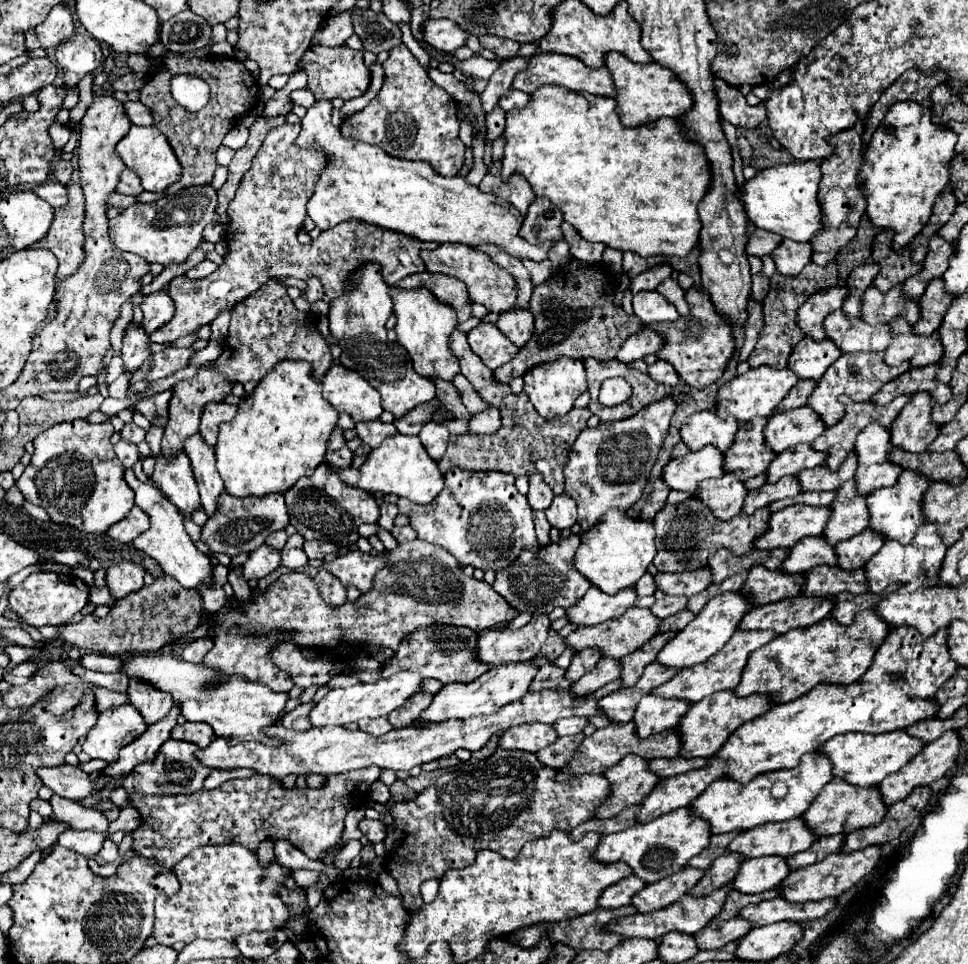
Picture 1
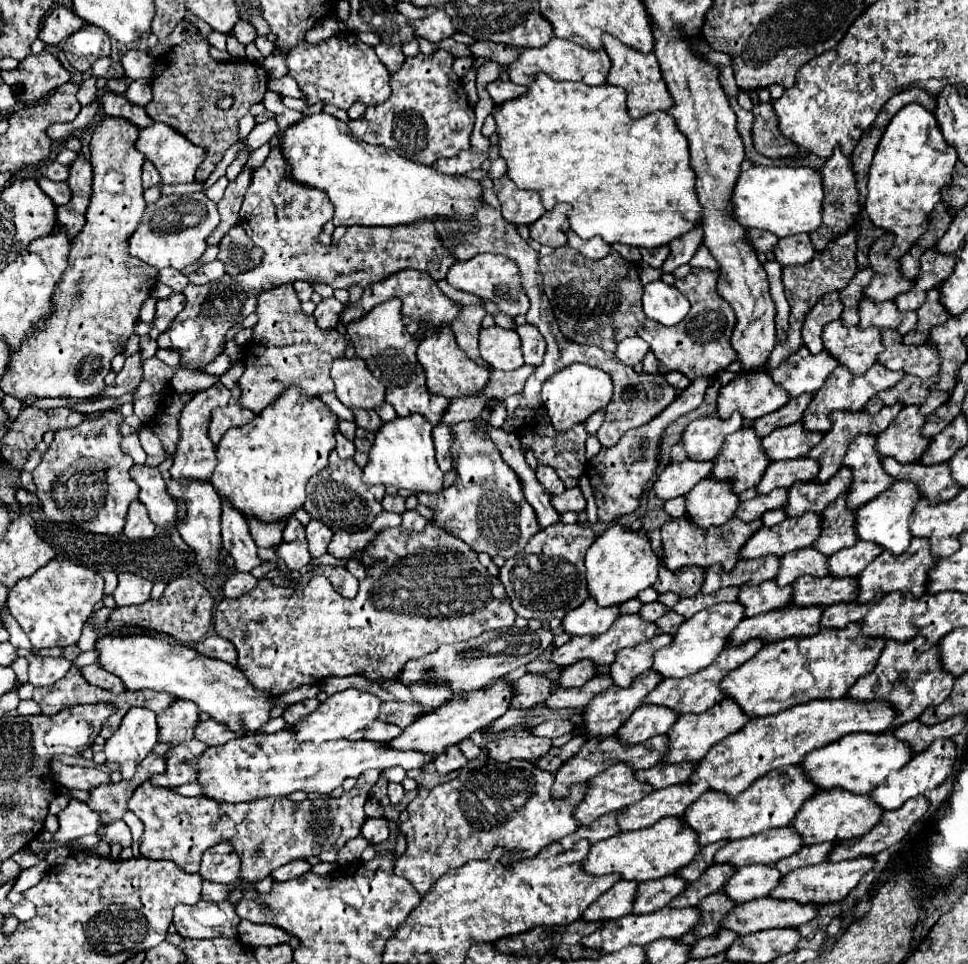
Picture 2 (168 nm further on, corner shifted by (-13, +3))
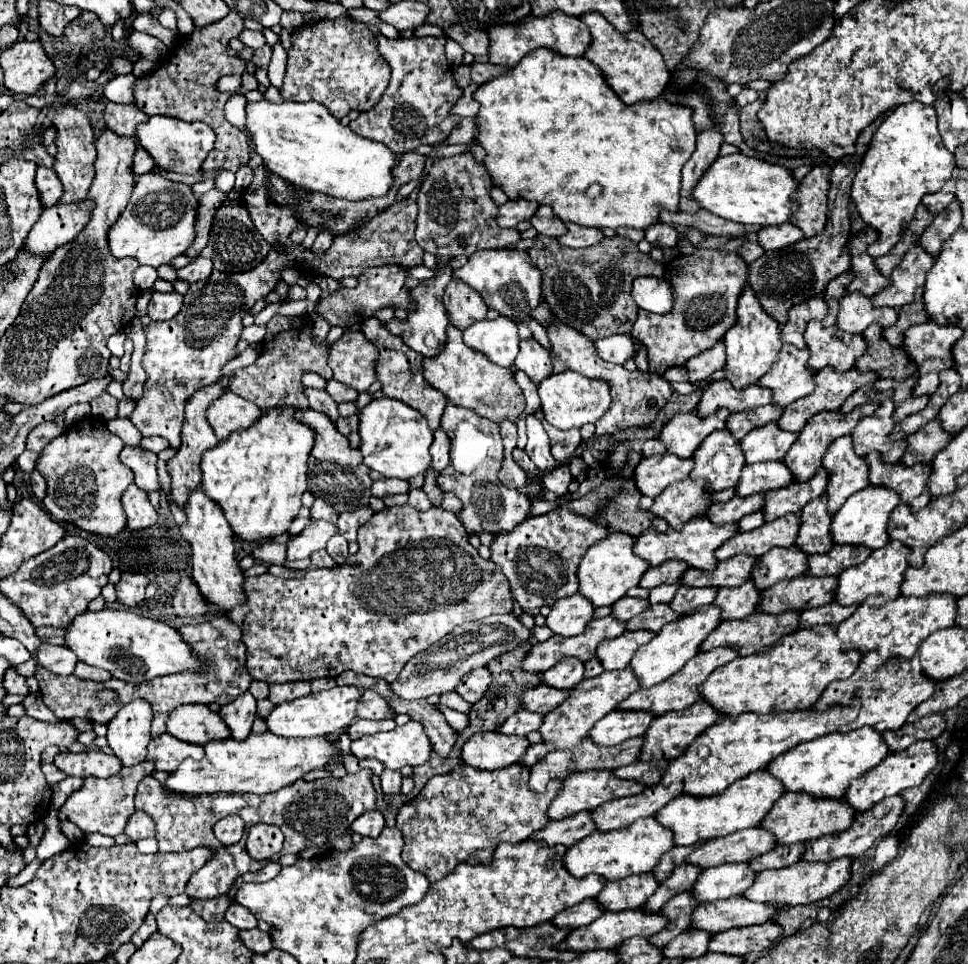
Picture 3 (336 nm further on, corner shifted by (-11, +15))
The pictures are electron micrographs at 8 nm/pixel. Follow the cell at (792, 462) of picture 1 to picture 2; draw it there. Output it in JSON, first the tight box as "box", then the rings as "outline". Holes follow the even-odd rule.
{"box":[757,457,817,495],"outline":[[[799,457],[799,459],[789,459],[789,461],[775,461],[769,463],[759,485],[757,485],[757,493],[765,495],[771,493],[773,489],[781,487],[781,489],[789,489],[791,485],[799,483],[799,481],[811,481],[817,475],[817,461]]]}

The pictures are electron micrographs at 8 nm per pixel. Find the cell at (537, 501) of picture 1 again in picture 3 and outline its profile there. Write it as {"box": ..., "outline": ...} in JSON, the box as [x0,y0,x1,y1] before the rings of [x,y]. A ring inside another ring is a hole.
{"box":[525,415,557,471],"outline":[[[533,415],[527,417],[527,435],[529,441],[525,445],[525,453],[531,457],[531,461],[537,465],[537,469],[545,471],[553,471],[557,467],[557,461],[551,455],[551,443],[549,437],[541,425],[541,421],[537,421]]]}

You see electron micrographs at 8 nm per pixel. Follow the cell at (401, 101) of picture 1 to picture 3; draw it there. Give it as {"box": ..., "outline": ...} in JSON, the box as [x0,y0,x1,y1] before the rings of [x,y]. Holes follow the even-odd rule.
{"box":[349,35,463,153],"outline":[[[377,35],[379,53],[389,61],[391,83],[379,103],[363,111],[349,127],[373,141],[385,143],[395,153],[415,151],[419,145],[443,143],[461,123],[461,117],[451,113],[453,105],[463,97],[461,87],[453,79],[453,71],[445,59],[445,37],[411,37],[387,39]]]}

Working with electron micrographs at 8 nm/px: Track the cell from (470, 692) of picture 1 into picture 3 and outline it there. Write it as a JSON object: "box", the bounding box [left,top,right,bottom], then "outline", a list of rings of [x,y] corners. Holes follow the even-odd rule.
{"box":[351,721,431,769],"outline":[[[409,721],[387,733],[375,733],[351,743],[351,753],[357,759],[377,759],[387,769],[403,765],[423,765],[431,755],[431,741],[419,721]]]}

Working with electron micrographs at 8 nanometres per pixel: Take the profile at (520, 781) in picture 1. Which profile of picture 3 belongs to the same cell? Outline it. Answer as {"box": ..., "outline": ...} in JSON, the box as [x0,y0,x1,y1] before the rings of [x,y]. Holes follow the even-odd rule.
{"box":[397,763,563,883],"outline":[[[515,763],[505,769],[483,771],[461,765],[451,773],[435,775],[421,793],[397,813],[397,829],[403,833],[403,861],[423,873],[431,883],[455,869],[459,861],[489,865],[501,841],[519,843],[549,823],[549,805],[561,791],[563,781],[549,781],[547,793],[529,789],[531,769]]]}

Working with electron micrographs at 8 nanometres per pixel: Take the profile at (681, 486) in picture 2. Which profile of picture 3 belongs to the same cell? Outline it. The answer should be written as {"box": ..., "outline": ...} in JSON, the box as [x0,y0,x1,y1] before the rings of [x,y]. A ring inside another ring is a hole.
{"box":[635,453,695,499],"outline":[[[671,453],[653,455],[653,457],[643,459],[637,465],[635,483],[643,495],[649,495],[655,499],[671,483],[687,479],[693,465],[695,465],[693,459],[681,459]]]}

